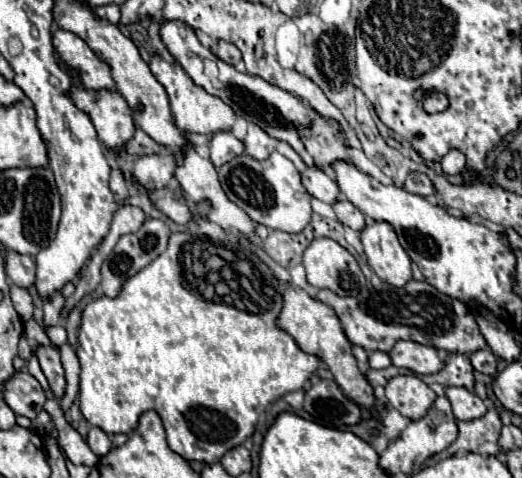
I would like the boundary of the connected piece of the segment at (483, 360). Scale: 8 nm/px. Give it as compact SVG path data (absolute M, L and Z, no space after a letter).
M480 349L470 355L470 361L476 371L484 375L494 375L496 373L496 355L490 349Z

